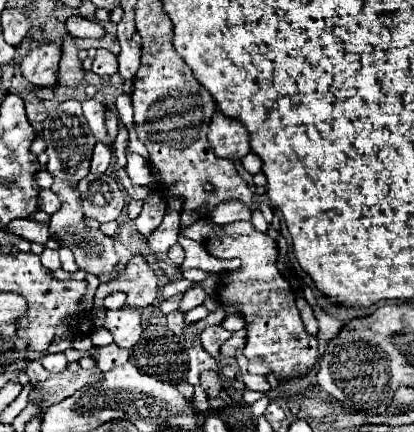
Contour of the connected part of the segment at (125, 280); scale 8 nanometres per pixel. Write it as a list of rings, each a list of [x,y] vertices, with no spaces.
[[[133,255],[113,281],[101,283],[93,297],[93,305],[103,307],[103,299],[111,291],[127,293],[129,307],[147,307],[155,301],[155,273],[145,261],[145,255]]]

